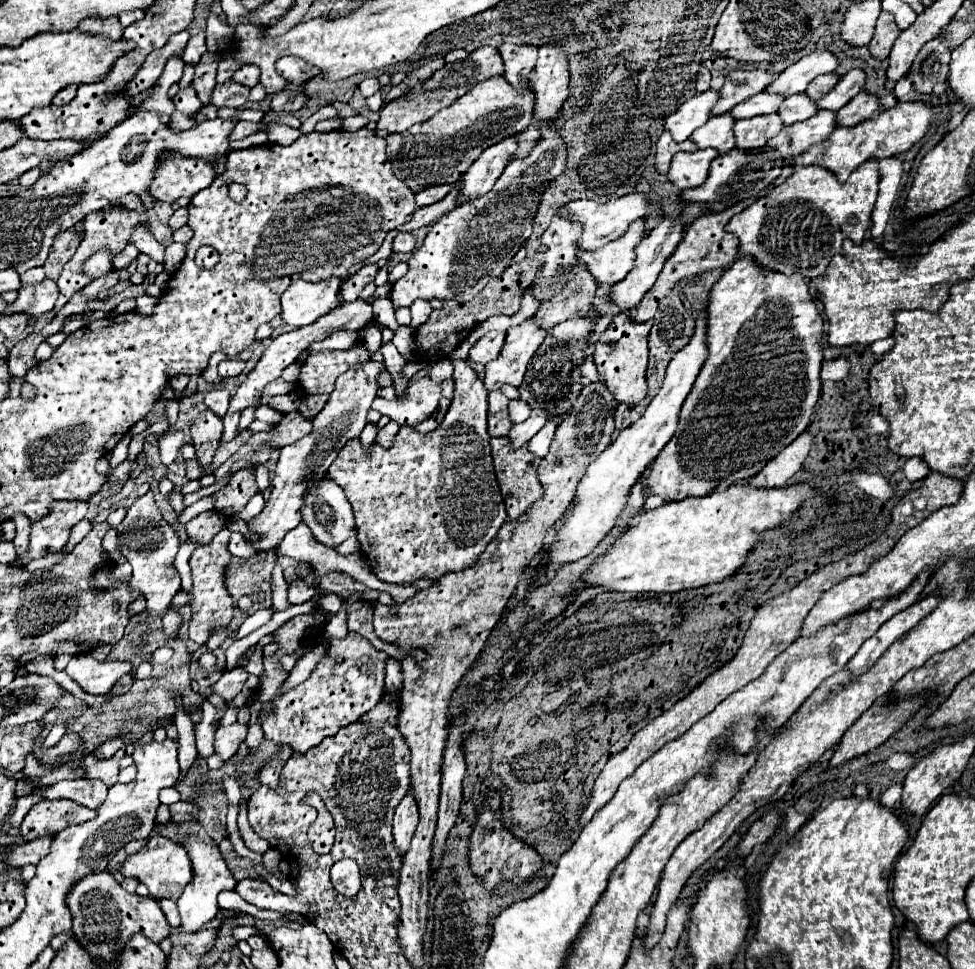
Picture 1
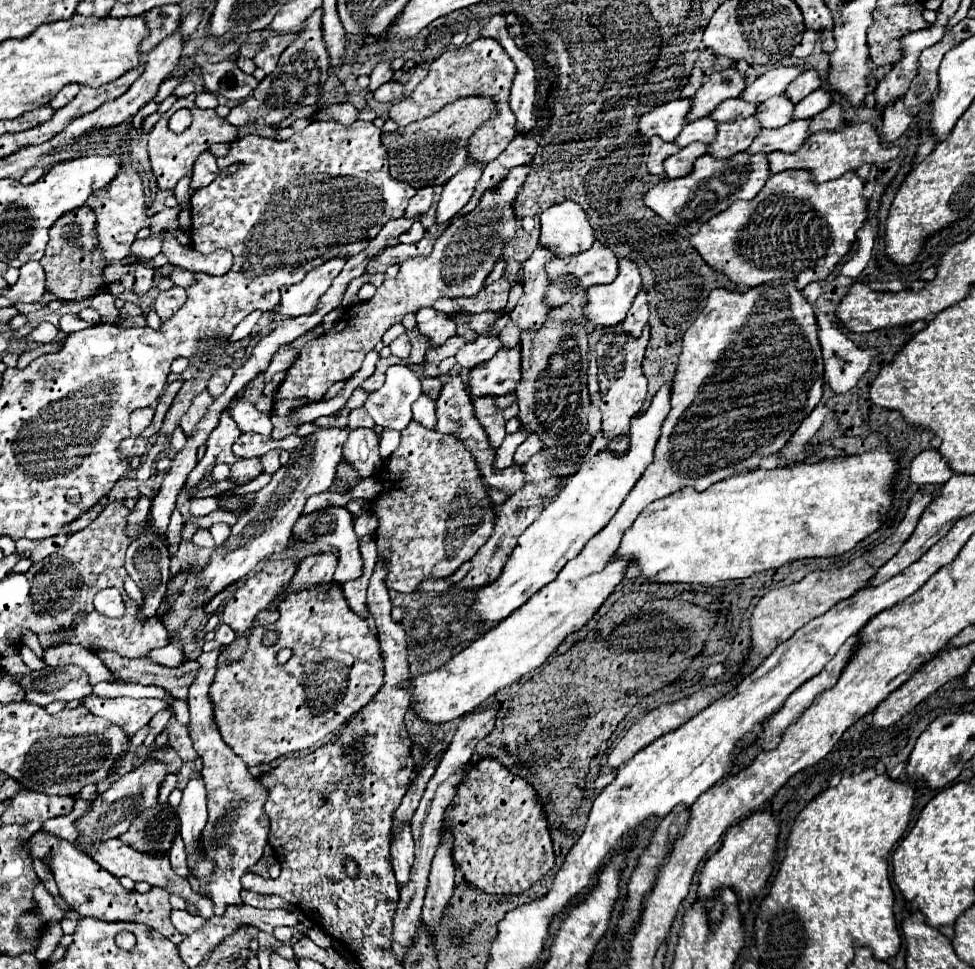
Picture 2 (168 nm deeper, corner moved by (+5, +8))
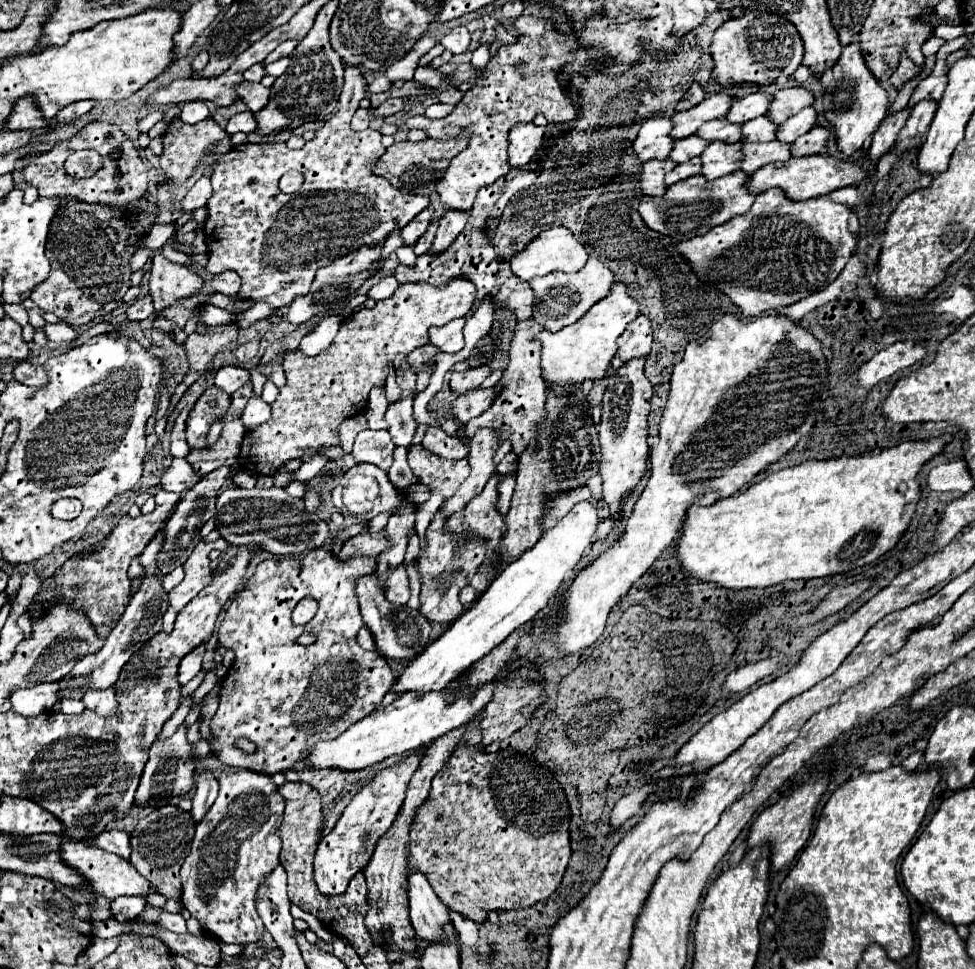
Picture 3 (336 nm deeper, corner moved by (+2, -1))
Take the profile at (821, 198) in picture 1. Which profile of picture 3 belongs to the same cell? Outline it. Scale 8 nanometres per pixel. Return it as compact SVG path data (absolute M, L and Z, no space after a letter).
M769 189L755 197L753 207L745 215L709 229L705 235L681 241L677 245L677 251L689 263L693 273L699 275L703 283L709 283L725 293L741 309L743 317L757 317L761 313L797 303L817 291L823 291L839 277L857 243L855 235L847 227L849 215L849 207L833 203L829 197L789 201L781 191Z

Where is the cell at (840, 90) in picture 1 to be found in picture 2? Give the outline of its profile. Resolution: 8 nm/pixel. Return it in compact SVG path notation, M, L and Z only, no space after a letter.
M818 88L814 90L812 94L808 94L802 102L796 104L796 110L794 110L794 118L814 118L816 114L820 114L828 104L830 104L830 94L824 90L824 88Z

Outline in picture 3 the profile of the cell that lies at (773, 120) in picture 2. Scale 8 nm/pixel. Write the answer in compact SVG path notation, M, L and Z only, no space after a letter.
M761 115L757 119L751 119L751 121L743 123L739 141L743 141L743 143L773 141L775 139L775 131L777 131L777 125L773 125L771 119L767 119L767 115Z

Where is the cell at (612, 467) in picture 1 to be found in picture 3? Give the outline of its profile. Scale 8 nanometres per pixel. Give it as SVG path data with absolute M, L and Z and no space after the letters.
M589 501L575 505L567 517L563 517L553 529L537 541L537 545L523 553L515 563L507 565L489 589L477 599L477 603L467 609L437 641L427 645L421 655L407 663L405 671L393 685L397 695L415 693L423 697L429 691L441 691L457 675L467 671L475 661L487 655L493 647L505 641L517 627L531 621L541 609L545 609L557 591L571 579L575 567L583 555L591 549L591 535L599 523L599 509Z

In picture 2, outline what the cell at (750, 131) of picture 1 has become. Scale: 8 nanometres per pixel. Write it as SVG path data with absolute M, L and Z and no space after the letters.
M754 116L718 124L718 136L708 146L708 154L712 154L714 158L730 158L736 152L748 150L752 140L760 134L760 130L762 126Z

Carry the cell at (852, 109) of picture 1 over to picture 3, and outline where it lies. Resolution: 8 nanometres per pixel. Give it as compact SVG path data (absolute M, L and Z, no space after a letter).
M815 125L807 135L799 137L795 143L791 143L791 155L793 157L809 157L821 153L829 137L829 131L825 127Z

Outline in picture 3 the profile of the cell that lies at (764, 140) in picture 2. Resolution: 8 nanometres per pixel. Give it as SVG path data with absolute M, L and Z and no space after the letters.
M769 141L769 143L745 143L743 145L743 161L741 161L741 171L751 175L759 167L775 161L787 161L791 157L789 145L779 143L779 141Z

